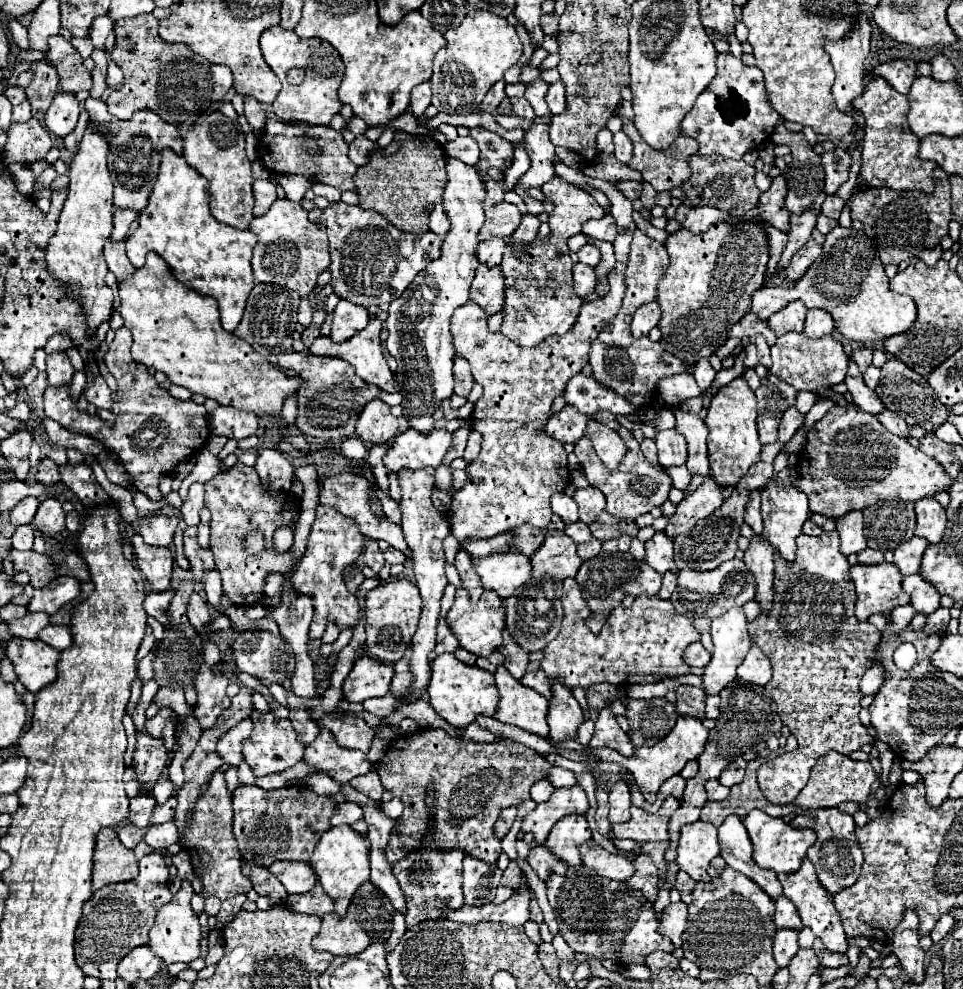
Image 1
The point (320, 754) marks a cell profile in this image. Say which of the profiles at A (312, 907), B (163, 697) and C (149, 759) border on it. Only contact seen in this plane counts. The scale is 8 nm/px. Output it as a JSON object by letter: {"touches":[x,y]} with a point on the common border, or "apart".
{"A":"apart","B":"apart","C":"apart"}

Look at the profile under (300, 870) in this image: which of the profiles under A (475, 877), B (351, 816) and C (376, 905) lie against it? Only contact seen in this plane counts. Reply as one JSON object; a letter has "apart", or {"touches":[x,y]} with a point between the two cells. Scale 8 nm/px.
{"A":"apart","B":"apart","C":"apart"}

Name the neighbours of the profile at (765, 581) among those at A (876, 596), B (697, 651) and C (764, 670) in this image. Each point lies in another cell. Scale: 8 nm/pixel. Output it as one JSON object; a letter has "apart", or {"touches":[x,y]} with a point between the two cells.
{"A":"apart","B":"apart","C":"apart"}

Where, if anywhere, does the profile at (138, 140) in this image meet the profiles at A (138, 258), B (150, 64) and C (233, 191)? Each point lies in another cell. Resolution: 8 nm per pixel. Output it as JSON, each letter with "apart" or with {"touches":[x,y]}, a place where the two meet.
{"A":{"touches":[157,174]},"B":{"touches":[143,109]},"C":{"touches":[182,145]}}

